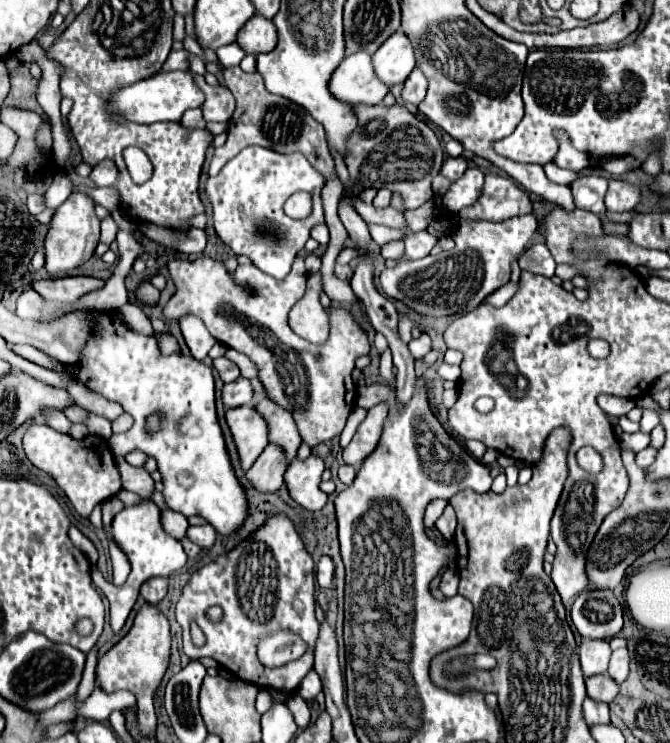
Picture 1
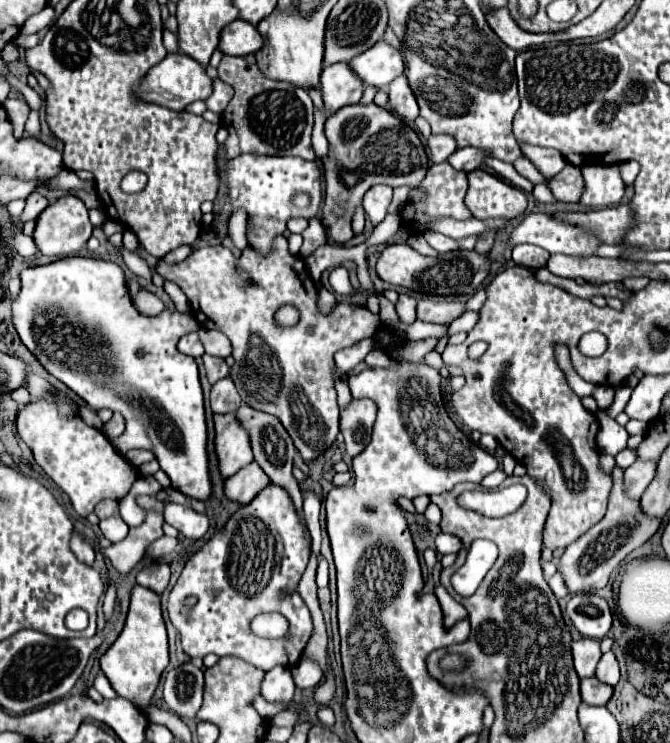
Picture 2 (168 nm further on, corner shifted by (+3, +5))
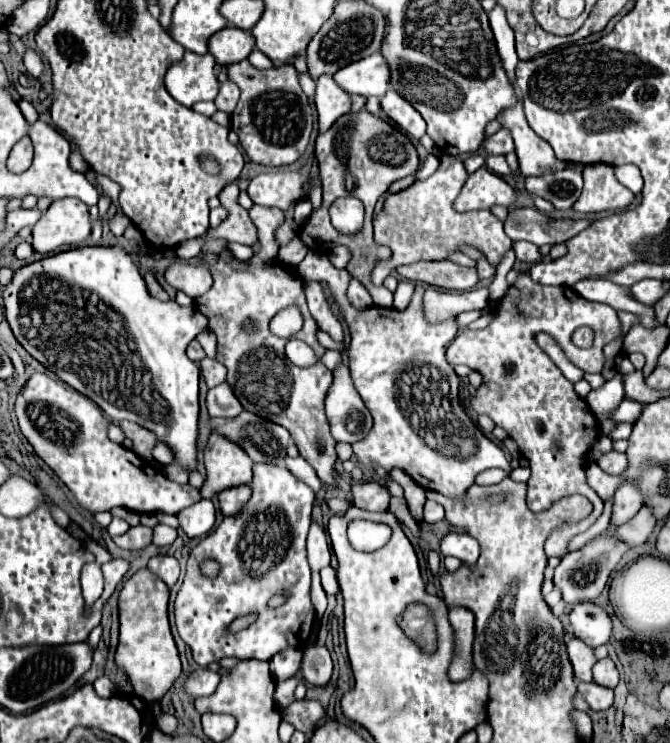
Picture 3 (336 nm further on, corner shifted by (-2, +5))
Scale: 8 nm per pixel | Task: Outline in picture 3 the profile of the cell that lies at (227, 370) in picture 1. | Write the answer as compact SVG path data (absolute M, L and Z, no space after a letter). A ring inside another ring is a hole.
M205 357L205 359L199 363L199 369L201 369L201 375L203 375L203 379L205 379L205 383L207 383L209 389L211 389L211 387L217 387L217 385L223 383L225 377L227 377L225 365L221 365L219 361L209 359L209 357Z

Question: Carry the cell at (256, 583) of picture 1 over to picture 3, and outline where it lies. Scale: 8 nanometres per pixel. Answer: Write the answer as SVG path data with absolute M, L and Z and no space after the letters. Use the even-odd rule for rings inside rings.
M253 465L253 481L251 481L251 499L247 505L233 517L225 517L221 525L209 533L189 555L185 581L175 599L175 621L181 639L191 647L193 659L207 667L213 661L221 661L223 657L241 657L241 659L259 659L269 661L275 653L287 647L303 649L309 643L311 625L315 621L315 609L309 597L311 589L311 569L305 553L305 539L311 525L311 509L315 503L315 493L309 485L299 481L287 467L283 465ZM205 559L215 559L221 565L219 577L209 579L201 575L199 563ZM283 595L285 603L271 609L267 603L271 597ZM255 613L257 619L247 629L231 635L227 627L231 621L243 615Z

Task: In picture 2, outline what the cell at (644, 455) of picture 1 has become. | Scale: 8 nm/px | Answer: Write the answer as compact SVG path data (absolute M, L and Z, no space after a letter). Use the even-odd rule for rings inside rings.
M624 449L624 451L620 451L618 455L616 455L616 465L620 465L620 467L630 467L634 461L638 459L638 453L636 453L636 449Z

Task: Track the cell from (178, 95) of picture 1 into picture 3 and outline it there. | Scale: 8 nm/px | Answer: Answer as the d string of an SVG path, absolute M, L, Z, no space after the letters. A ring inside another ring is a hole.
M185 51L183 59L167 71L165 87L169 95L185 107L191 107L197 101L213 101L219 91L215 59L209 57L209 53L197 55Z

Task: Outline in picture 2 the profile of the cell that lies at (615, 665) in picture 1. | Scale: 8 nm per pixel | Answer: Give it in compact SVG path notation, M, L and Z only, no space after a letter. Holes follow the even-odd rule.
M612 651L604 653L598 667L596 667L596 677L608 685L616 685L618 679L620 679L620 665L618 665L618 659Z

